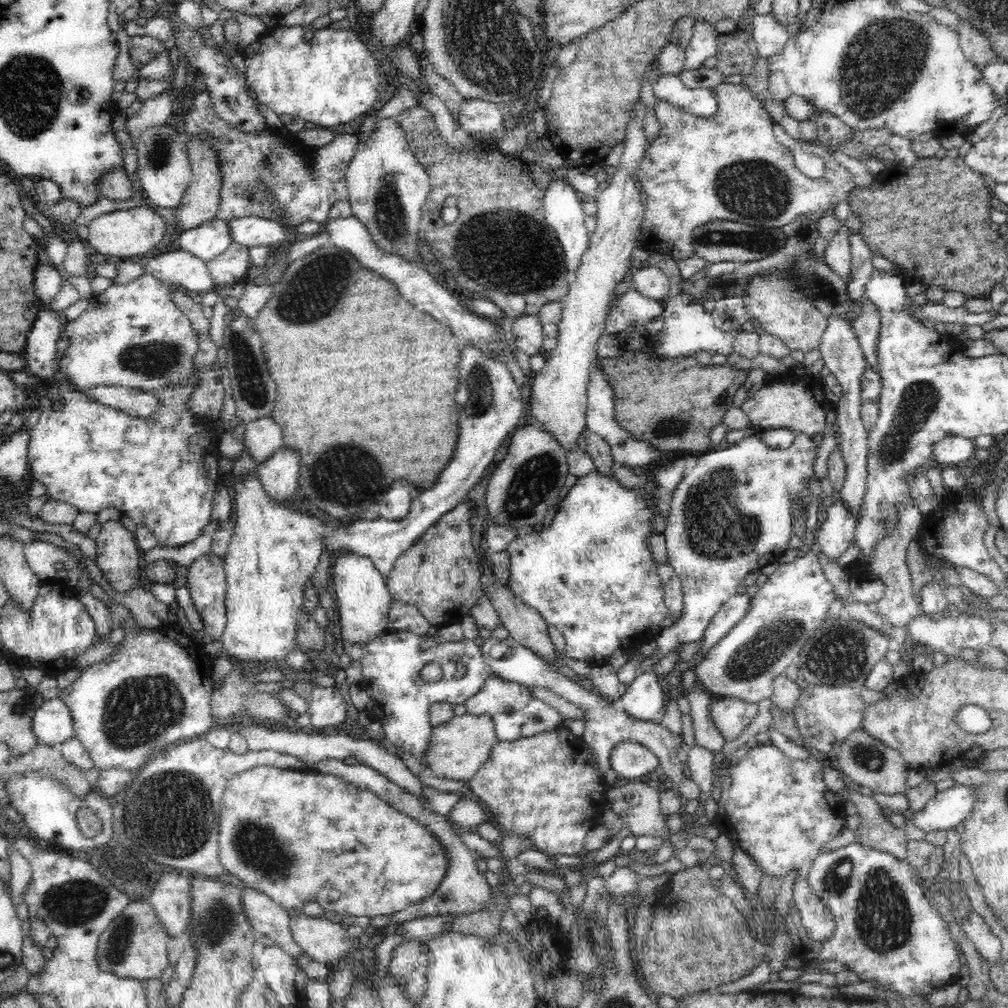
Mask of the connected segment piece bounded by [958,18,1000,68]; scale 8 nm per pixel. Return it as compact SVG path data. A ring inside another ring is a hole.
M960 20L959 42L963 49L963 54L976 67L984 68L1000 61L1000 57L994 53L992 42L988 41L988 36L984 35L976 26L972 26L970 21Z

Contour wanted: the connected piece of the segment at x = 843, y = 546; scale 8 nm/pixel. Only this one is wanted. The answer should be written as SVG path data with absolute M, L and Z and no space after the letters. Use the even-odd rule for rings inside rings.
M838 497L832 506L826 508L826 513L821 519L816 543L821 545L821 552L832 559L832 562L836 562L854 539L854 516Z

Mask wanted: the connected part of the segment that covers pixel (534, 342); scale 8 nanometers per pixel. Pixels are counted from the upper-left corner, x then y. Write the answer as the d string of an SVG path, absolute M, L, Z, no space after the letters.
M520 315L512 318L510 334L514 336L514 346L524 354L532 356L542 350L542 323L537 315Z

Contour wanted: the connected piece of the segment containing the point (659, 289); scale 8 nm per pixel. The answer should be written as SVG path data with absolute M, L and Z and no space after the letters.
M648 265L637 269L632 274L633 290L640 292L648 299L660 302L668 297L670 288L670 278L658 268L658 266Z

